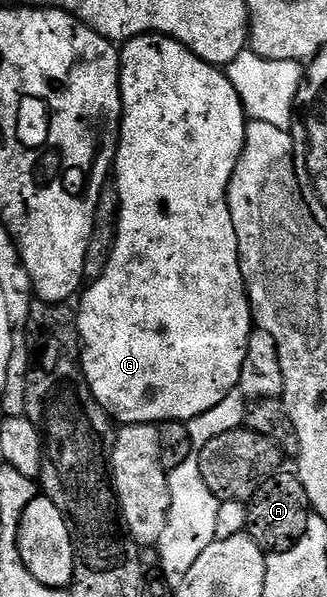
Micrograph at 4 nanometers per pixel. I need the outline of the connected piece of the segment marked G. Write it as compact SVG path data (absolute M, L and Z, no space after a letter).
M148 33L122 44L119 53L119 92L123 98L123 121L119 129L119 147L115 150L113 160L113 181L119 190L119 232L115 238L115 248L109 257L109 265L105 265L105 273L90 280L89 286L78 300L81 366L89 381L89 389L93 389L93 397L97 397L99 404L111 414L112 420L123 425L178 423L213 409L227 394L238 388L241 369L245 365L253 320L251 302L247 300L247 286L241 273L237 229L233 229L227 190L233 177L233 169L243 152L249 120L237 89L233 89L226 74L170 35Z

